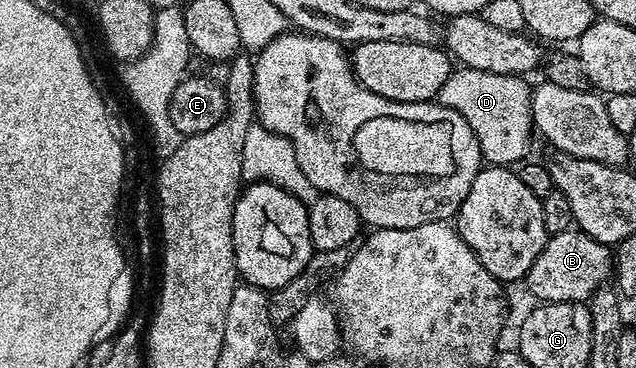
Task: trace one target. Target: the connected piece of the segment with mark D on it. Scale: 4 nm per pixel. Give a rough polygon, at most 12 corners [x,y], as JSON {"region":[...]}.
{"region":[[460,67],[439,104],[470,123],[489,166],[532,145],[533,86]]}

